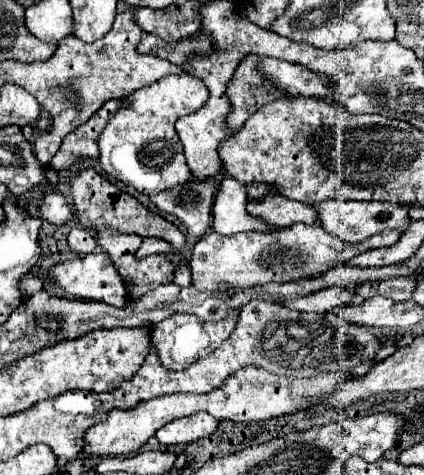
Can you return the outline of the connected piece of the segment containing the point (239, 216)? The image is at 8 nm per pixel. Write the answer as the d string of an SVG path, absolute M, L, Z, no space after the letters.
M225 178L213 204L213 230L227 236L246 231L268 232L276 228L249 216L245 212L245 204L247 204L245 186L237 180Z

